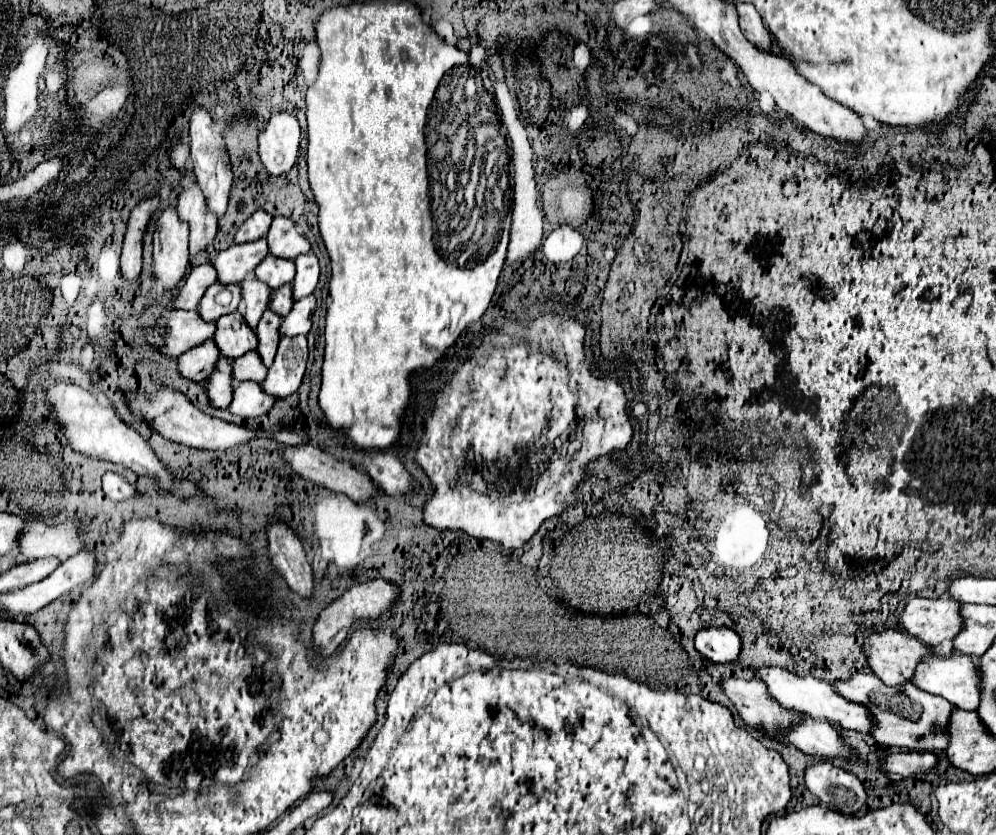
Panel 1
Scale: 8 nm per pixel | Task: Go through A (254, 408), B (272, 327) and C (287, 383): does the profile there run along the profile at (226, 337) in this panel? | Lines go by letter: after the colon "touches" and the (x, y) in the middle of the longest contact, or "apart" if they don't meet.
A: apart
B: touches (257, 339)
C: apart

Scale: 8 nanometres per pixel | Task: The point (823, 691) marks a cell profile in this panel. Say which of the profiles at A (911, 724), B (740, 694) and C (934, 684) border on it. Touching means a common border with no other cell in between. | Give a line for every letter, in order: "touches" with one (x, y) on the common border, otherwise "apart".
A: touches (857, 703)
B: touches (778, 701)
C: apart

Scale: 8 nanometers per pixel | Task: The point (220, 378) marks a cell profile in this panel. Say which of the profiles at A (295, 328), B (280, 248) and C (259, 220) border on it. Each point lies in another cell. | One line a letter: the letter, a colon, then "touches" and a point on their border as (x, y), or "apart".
A: apart
B: apart
C: apart

